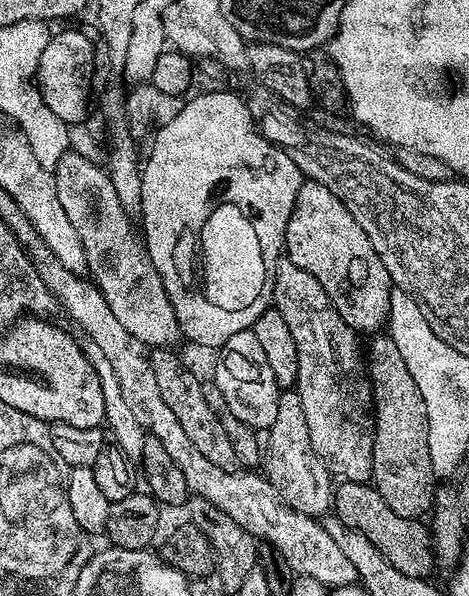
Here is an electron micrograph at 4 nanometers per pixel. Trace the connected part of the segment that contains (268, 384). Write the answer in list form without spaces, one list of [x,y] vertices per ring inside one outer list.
[[[251,328],[234,334],[234,338],[226,341],[218,350],[220,361],[216,364],[214,383],[222,390],[222,398],[226,398],[226,406],[230,406],[230,414],[238,418],[238,422],[246,422],[246,426],[257,430],[267,430],[278,414],[278,398],[281,389],[274,382],[274,374],[270,370],[270,362],[266,362],[266,353],[254,338]]]

